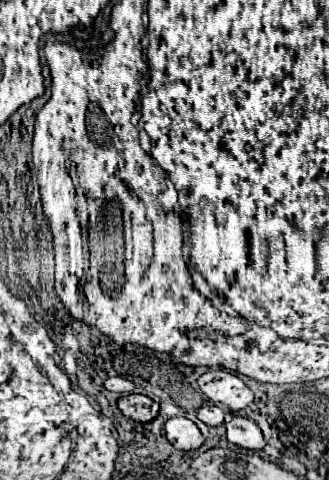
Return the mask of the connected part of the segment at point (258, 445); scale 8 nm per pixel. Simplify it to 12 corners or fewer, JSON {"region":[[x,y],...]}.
{"region":[[227,417],[229,443],[263,449],[263,433],[253,419]]}

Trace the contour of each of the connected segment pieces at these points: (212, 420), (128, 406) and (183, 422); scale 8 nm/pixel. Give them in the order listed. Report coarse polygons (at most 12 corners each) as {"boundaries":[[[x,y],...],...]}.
{"boundaries":[[[203,405],[197,415],[205,425],[223,423],[225,411],[217,405]],[[123,395],[119,409],[137,423],[159,415],[159,403],[147,395]],[[171,417],[165,433],[175,449],[203,445],[199,427],[187,417]]]}

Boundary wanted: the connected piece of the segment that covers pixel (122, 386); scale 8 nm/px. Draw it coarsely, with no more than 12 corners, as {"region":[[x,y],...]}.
{"region":[[109,377],[107,391],[131,393],[135,385],[123,377]]}

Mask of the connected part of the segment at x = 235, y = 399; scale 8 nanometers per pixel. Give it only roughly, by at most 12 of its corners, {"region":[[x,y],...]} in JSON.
{"region":[[207,371],[201,391],[231,411],[253,403],[253,391],[229,371]]}

